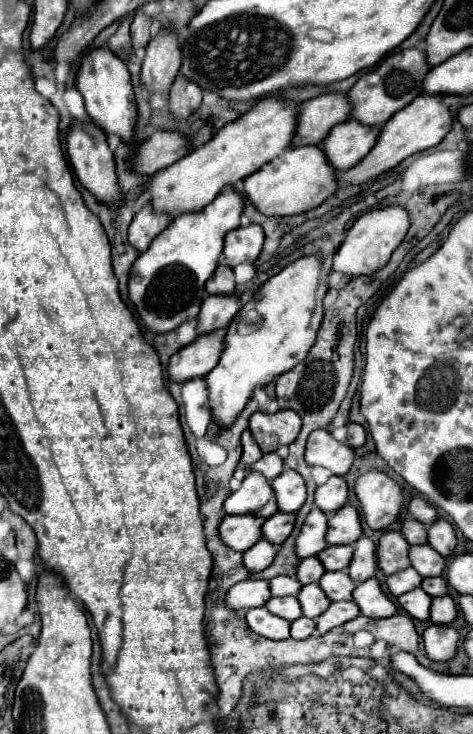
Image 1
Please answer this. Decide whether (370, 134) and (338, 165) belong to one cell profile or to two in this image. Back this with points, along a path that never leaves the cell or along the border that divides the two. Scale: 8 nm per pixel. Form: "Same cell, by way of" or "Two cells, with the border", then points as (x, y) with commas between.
Same cell, by way of (346, 158)

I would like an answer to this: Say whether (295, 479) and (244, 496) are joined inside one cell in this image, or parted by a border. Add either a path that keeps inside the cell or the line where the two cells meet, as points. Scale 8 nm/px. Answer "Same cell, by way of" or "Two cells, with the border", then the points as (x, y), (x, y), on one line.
Two cells, with the border (270, 482), (271, 487), (275, 492), (275, 499), (278, 505), (278, 512)

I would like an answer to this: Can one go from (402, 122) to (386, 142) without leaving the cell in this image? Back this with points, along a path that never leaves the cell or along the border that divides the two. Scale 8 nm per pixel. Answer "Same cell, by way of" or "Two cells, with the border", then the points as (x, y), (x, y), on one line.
Same cell, by way of (388, 139)

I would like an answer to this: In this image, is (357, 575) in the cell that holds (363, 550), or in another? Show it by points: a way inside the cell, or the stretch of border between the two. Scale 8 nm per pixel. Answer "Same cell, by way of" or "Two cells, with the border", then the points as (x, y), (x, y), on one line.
Same cell, by way of (366, 565)

